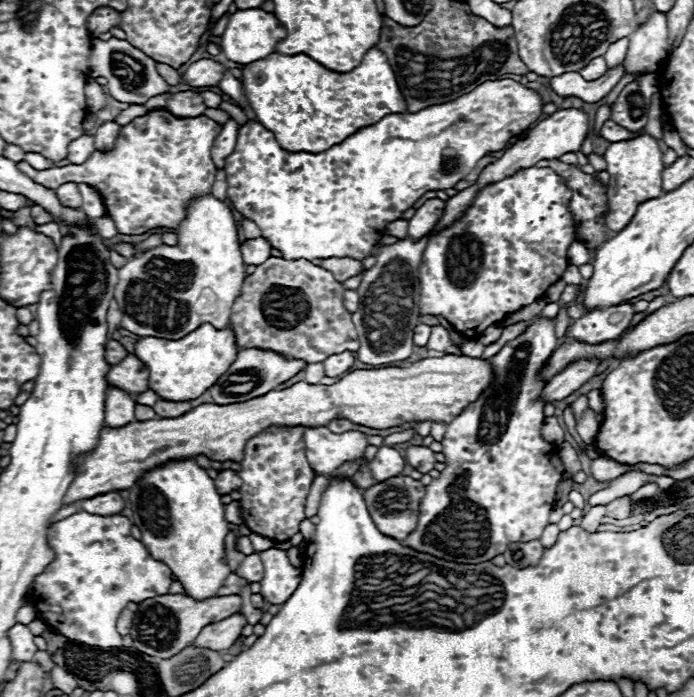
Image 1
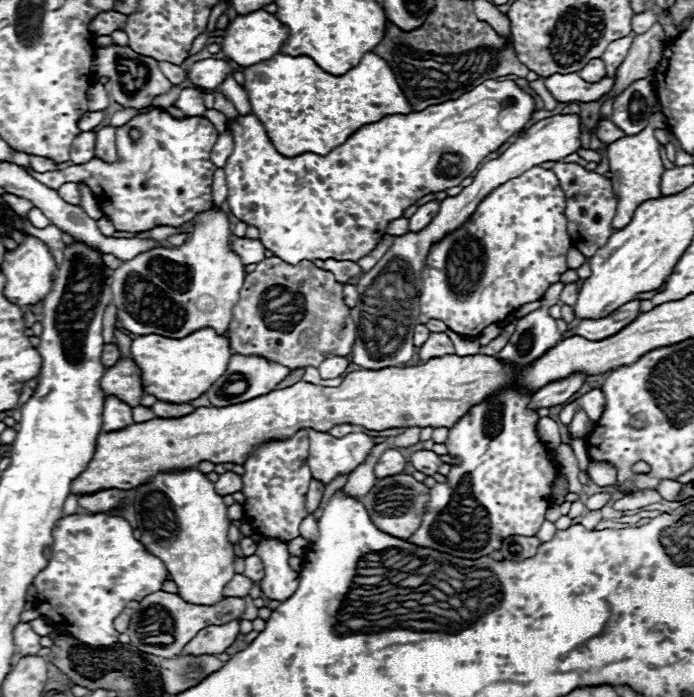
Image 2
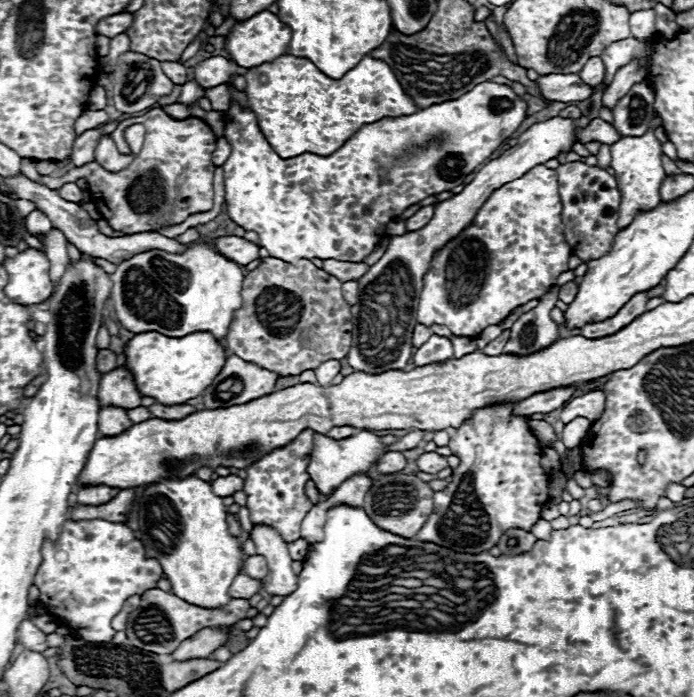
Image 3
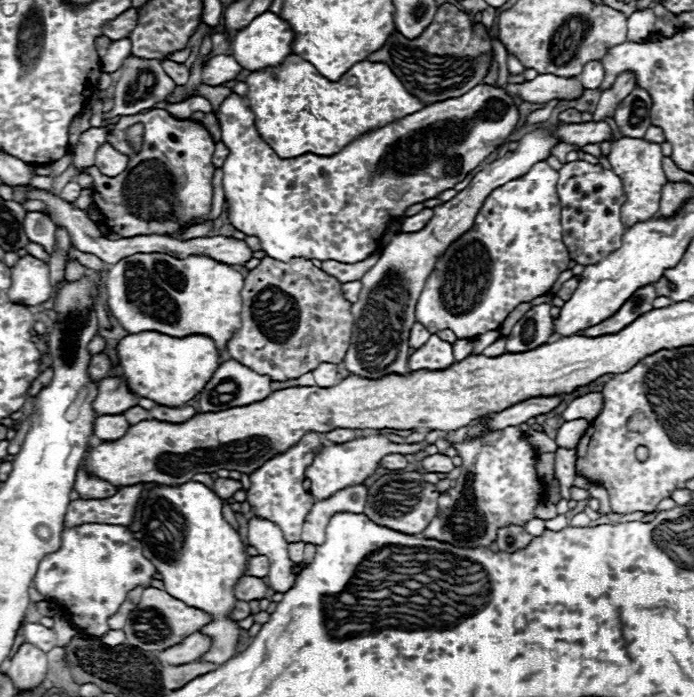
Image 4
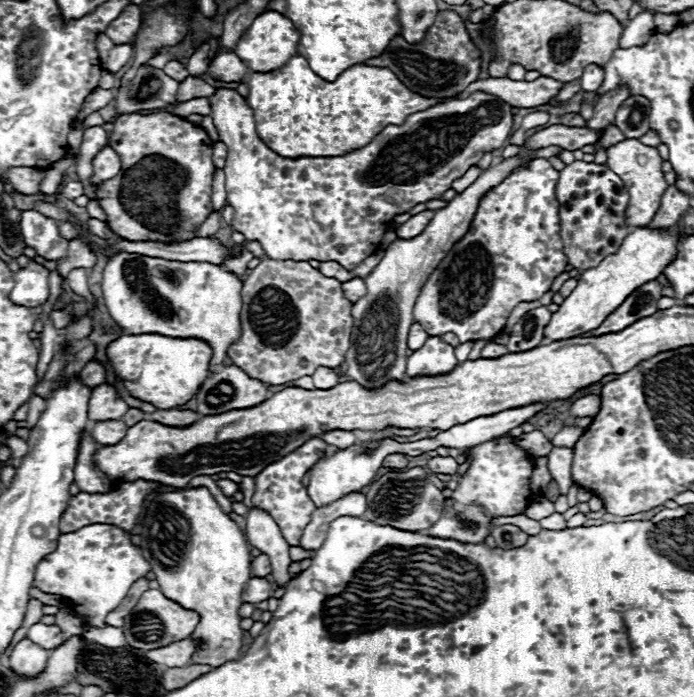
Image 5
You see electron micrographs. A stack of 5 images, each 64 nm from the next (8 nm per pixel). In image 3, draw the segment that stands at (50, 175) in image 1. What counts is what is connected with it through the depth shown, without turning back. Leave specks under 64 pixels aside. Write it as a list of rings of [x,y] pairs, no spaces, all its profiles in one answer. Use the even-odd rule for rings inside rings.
[[[152,108],[142,116],[130,116],[126,120],[122,120],[116,130],[110,134],[110,138],[116,142],[116,148],[122,154],[130,154],[130,148],[124,140],[124,130],[132,124],[144,124],[146,126],[146,138],[144,138],[144,146],[140,150],[138,156],[134,156],[134,160],[130,162],[128,168],[124,168],[122,172],[106,172],[100,164],[90,162],[88,166],[80,166],[80,168],[72,168],[66,176],[54,178],[54,176],[42,176],[42,182],[52,188],[58,190],[64,182],[76,182],[76,178],[86,178],[88,180],[88,190],[92,194],[92,200],[96,204],[96,208],[100,210],[102,218],[110,224],[112,230],[124,232],[124,234],[138,234],[138,232],[156,232],[160,228],[166,226],[176,226],[182,224],[188,216],[198,214],[198,212],[208,212],[212,208],[212,176],[216,166],[212,164],[212,152],[216,146],[216,136],[212,134],[210,126],[200,120],[200,118],[186,118],[186,120],[176,120],[172,116],[168,116],[162,108]]]

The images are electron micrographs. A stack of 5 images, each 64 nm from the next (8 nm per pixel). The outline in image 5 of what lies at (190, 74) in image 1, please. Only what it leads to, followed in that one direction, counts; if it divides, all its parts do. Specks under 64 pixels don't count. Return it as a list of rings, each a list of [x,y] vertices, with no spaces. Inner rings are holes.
[[[234,52],[218,54],[210,64],[210,74],[222,82],[242,82],[250,72],[252,70]]]

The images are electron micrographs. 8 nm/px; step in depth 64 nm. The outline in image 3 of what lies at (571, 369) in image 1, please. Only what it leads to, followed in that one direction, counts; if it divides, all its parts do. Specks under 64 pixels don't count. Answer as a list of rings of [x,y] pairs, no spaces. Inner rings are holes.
[[[576,386],[570,388],[556,388],[556,390],[548,390],[548,392],[540,392],[534,394],[522,402],[518,402],[512,410],[512,416],[522,416],[528,418],[532,414],[548,414],[556,408],[560,408],[566,400],[570,400],[572,392],[576,390]]]

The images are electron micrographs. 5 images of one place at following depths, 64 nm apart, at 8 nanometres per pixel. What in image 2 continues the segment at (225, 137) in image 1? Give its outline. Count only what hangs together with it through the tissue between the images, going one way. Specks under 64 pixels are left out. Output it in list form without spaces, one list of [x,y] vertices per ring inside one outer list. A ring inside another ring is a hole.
[[[226,130],[226,132],[222,132],[220,136],[218,136],[218,140],[216,140],[216,146],[214,146],[214,150],[212,150],[212,162],[218,166],[218,168],[222,168],[224,164],[226,164],[226,160],[228,160],[228,156],[232,154],[232,148],[234,148],[234,140],[232,140],[232,134]]]

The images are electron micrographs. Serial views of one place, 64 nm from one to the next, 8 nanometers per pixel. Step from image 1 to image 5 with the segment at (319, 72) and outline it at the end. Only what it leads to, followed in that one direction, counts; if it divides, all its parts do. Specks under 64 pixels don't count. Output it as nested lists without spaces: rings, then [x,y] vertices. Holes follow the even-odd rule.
[[[294,56],[288,60],[284,68],[276,68],[270,72],[252,72],[246,78],[250,92],[246,102],[254,110],[256,132],[266,142],[268,148],[276,150],[276,154],[284,158],[302,158],[302,156],[344,156],[352,150],[358,150],[370,144],[386,126],[400,126],[410,114],[426,110],[434,104],[446,102],[450,98],[426,98],[412,90],[408,90],[394,72],[388,68],[376,68],[366,64],[356,64],[344,70],[334,82],[328,82],[314,74],[308,62],[302,56]]]

